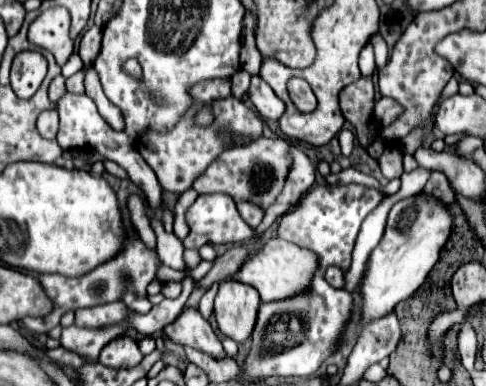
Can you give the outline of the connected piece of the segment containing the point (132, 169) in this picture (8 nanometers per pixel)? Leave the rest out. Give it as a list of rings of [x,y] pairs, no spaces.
[[[65,92],[63,98],[57,102],[57,110],[59,110],[59,134],[57,134],[57,142],[65,148],[65,150],[73,150],[73,148],[91,148],[95,152],[99,152],[103,158],[117,162],[127,174],[129,178],[143,190],[149,208],[151,210],[159,210],[161,208],[161,186],[155,178],[155,172],[147,166],[147,162],[143,162],[143,156],[135,150],[135,142],[125,134],[125,132],[115,132],[99,114],[95,102],[91,98],[87,98],[87,94],[73,94],[73,92]]]

